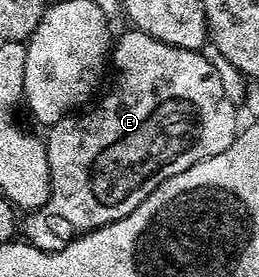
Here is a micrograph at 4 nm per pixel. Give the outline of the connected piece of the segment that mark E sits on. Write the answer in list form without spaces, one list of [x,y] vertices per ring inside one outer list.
[[[127,28],[127,31],[120,38],[118,35],[114,39],[113,49],[109,54],[109,66],[110,69],[115,69],[115,79],[112,80],[107,95],[100,100],[99,106],[92,105],[90,107],[92,110],[88,114],[72,112],[46,131],[45,143],[48,154],[49,176],[51,177],[51,191],[49,192],[48,202],[41,209],[43,219],[40,222],[35,219],[35,216],[25,217],[27,219],[24,222],[22,219],[21,234],[26,241],[32,244],[51,244],[47,242],[53,241],[58,236],[59,222],[68,222],[69,225],[76,226],[76,231],[86,232],[95,230],[98,226],[121,220],[125,216],[129,216],[129,212],[133,212],[133,208],[137,208],[137,204],[141,204],[141,200],[145,200],[145,196],[149,196],[158,186],[165,184],[165,180],[185,172],[185,168],[193,168],[193,164],[197,164],[201,160],[209,160],[209,156],[217,156],[217,152],[225,152],[225,148],[229,148],[229,144],[233,144],[235,135],[241,129],[241,122],[235,119],[235,106],[231,103],[226,88],[223,87],[223,78],[219,75],[218,68],[205,55],[206,53],[198,50],[182,50],[176,46],[170,46],[134,28]]]

